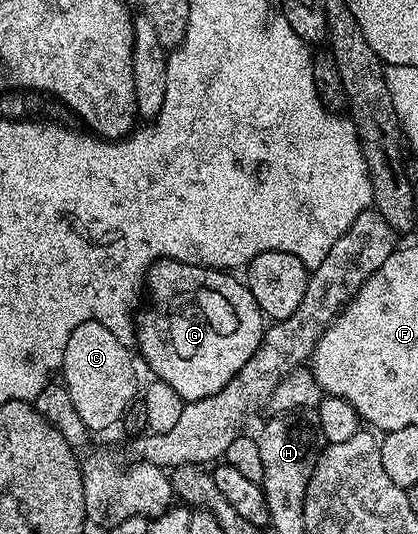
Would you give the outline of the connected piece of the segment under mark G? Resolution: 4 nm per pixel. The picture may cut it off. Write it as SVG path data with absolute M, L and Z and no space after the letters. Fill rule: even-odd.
M159 258L146 269L144 277L144 300L146 309L136 316L136 348L142 351L148 367L157 379L168 382L184 402L208 398L224 386L256 354L264 331L264 313L250 289L237 275L201 263L186 264L185 259Z

